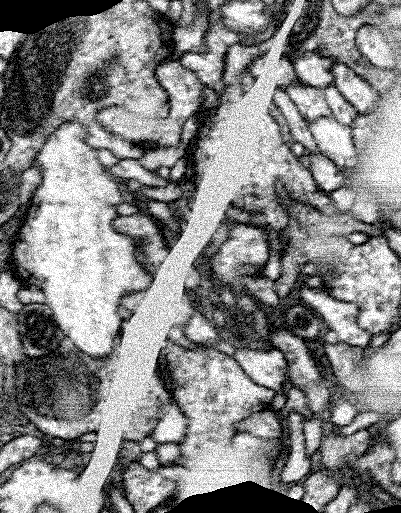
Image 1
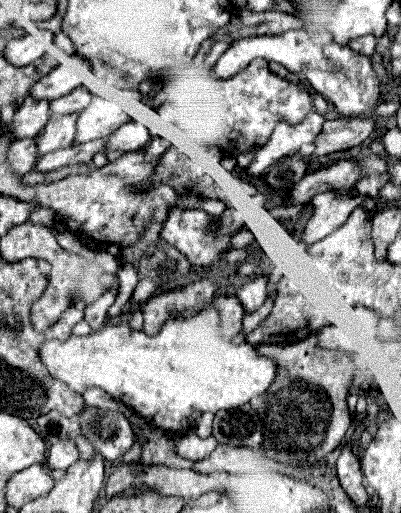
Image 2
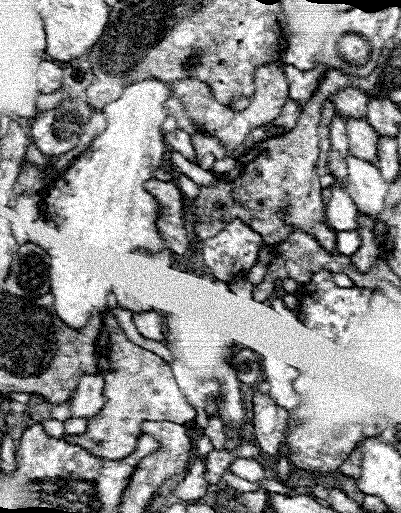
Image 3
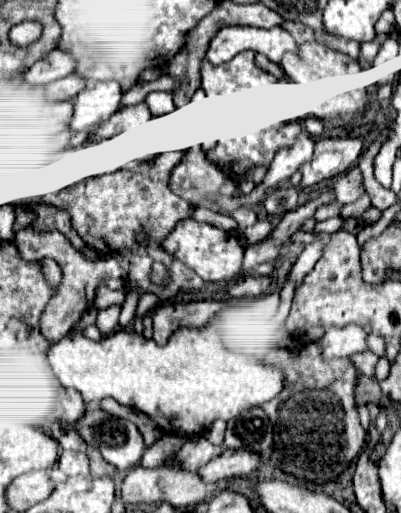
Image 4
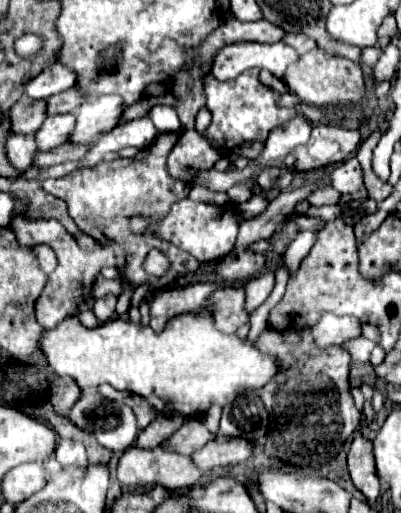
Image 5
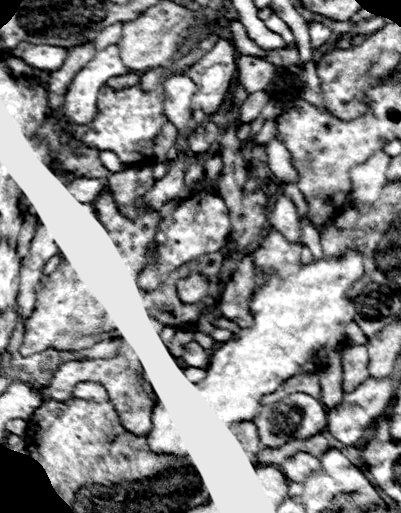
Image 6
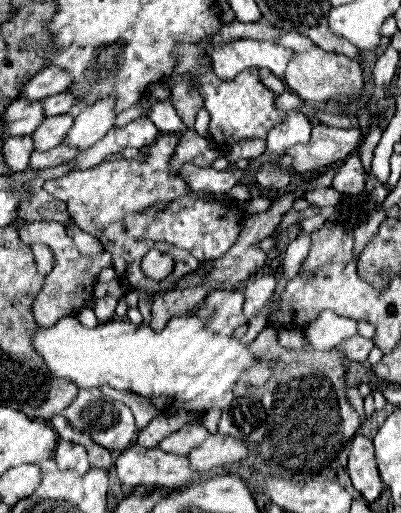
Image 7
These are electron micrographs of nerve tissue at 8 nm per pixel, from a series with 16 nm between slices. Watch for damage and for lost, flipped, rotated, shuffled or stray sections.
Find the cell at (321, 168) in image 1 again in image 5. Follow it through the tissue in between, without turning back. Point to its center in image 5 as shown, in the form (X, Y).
(140, 134)

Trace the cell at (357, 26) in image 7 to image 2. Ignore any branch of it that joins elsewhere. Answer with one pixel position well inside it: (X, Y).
(361, 14)

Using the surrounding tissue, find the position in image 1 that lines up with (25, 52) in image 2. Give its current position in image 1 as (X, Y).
(372, 46)

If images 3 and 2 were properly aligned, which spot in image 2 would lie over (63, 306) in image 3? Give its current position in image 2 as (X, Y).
(256, 386)

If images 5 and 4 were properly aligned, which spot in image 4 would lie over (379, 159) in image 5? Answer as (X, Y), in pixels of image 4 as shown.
(381, 167)

